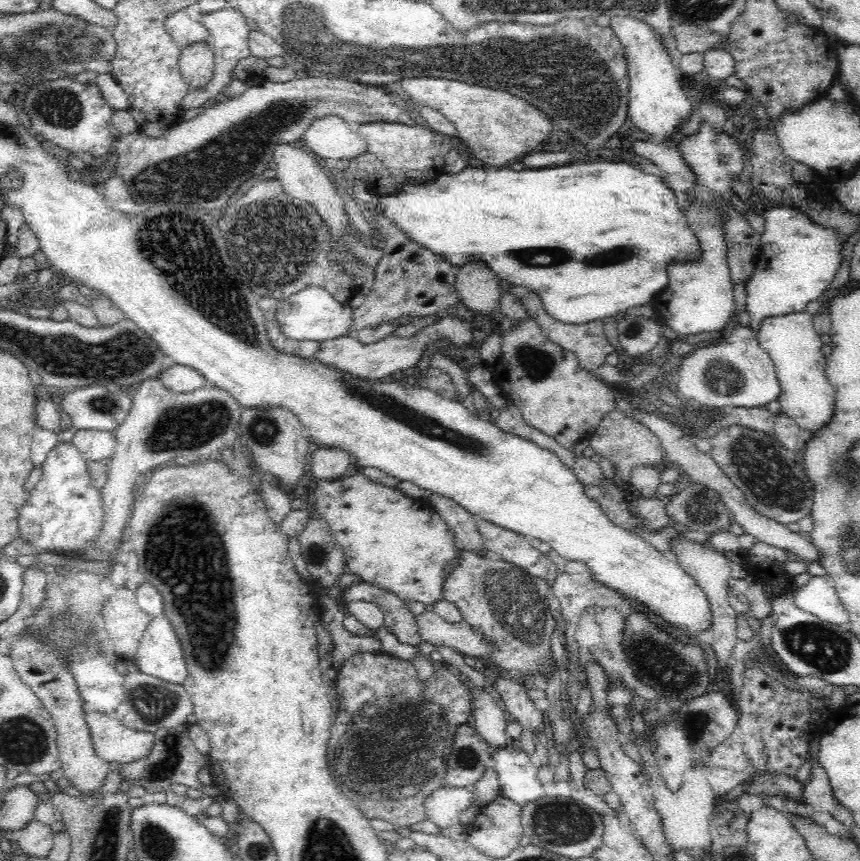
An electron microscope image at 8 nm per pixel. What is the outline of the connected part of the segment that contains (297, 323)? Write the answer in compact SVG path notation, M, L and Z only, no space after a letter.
M318 285L309 286L288 299L280 300L275 310L274 318L280 324L282 333L291 340L322 343L344 337L353 326L353 309L349 304L337 302L325 288Z

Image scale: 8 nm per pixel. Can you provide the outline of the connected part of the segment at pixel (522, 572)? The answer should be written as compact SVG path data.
M459 550L456 566L452 566L452 572L444 578L443 598L455 604L463 620L489 640L489 657L494 666L516 670L524 676L530 672L538 674L538 670L544 668L545 676L550 676L550 672L554 672L550 636L557 626L544 599L550 586L545 579L532 577L526 569L518 568L503 558L492 560L486 556Z

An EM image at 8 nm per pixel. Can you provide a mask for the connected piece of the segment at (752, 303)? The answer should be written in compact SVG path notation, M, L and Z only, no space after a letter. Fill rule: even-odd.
M794 206L773 207L763 214L765 229L761 234L760 252L755 259L755 272L746 284L746 311L750 316L750 330L759 332L764 318L782 316L790 312L802 312L806 304L826 292L828 284L835 276L843 262L841 248L844 241L838 238L834 229L823 228L813 222L807 214Z

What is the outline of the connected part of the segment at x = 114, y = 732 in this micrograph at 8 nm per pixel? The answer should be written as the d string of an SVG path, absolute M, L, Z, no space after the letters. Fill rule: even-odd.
M84 712L94 753L104 761L122 764L145 758L154 747L151 732L124 726L115 715Z

